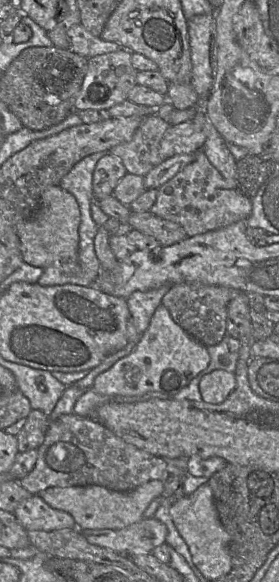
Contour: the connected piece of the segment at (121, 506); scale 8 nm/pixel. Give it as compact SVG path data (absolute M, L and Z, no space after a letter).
M151 480L130 491L114 491L99 485L49 487L39 494L52 508L69 513L79 530L118 530L139 522L150 503L162 495L163 481Z

